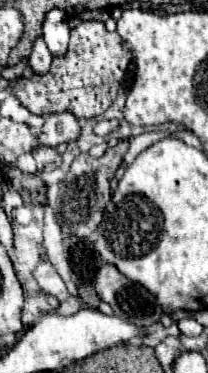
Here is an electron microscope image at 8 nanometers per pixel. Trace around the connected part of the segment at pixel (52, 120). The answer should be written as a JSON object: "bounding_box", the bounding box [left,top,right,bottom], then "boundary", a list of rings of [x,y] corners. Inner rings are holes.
{"bounding_box":[40,112,80,146],"boundary":[[[68,112],[46,114],[40,132],[40,144],[58,146],[60,142],[72,142],[78,138],[78,132],[80,132],[80,124],[78,118],[74,118],[72,114]]]}

